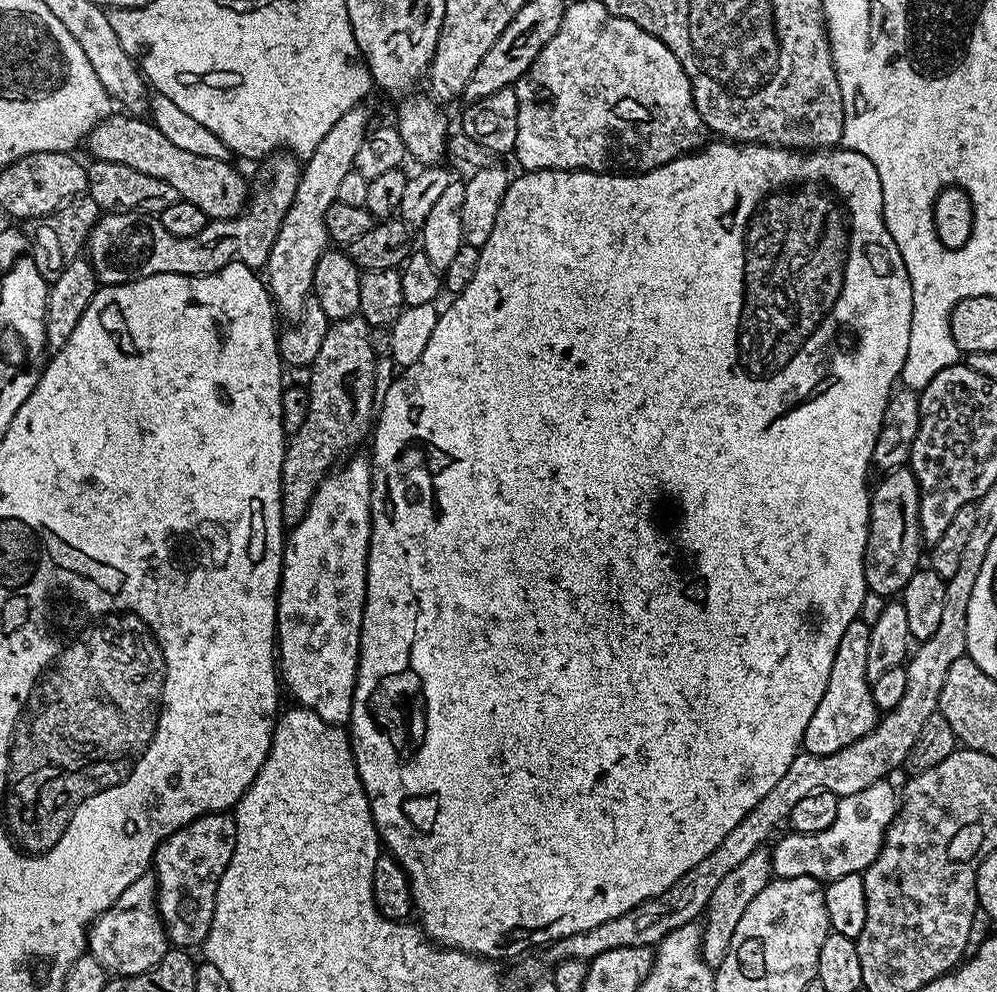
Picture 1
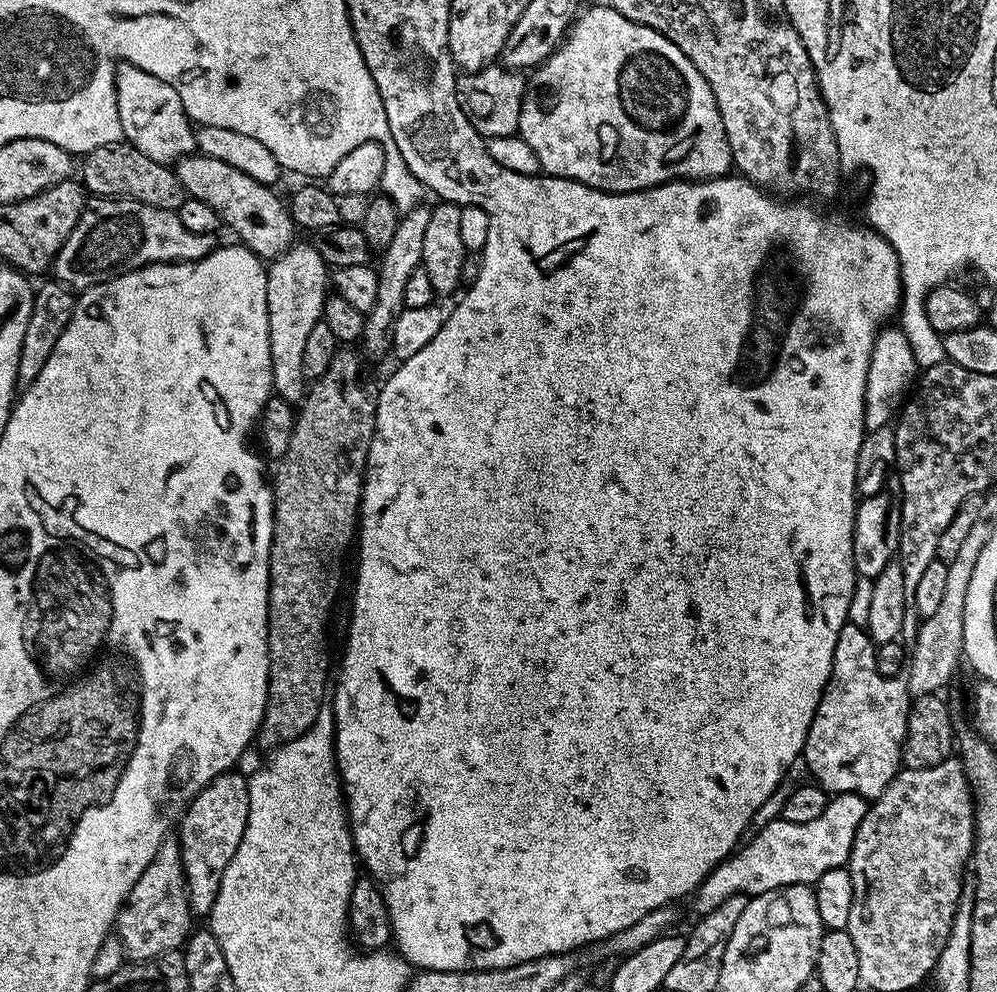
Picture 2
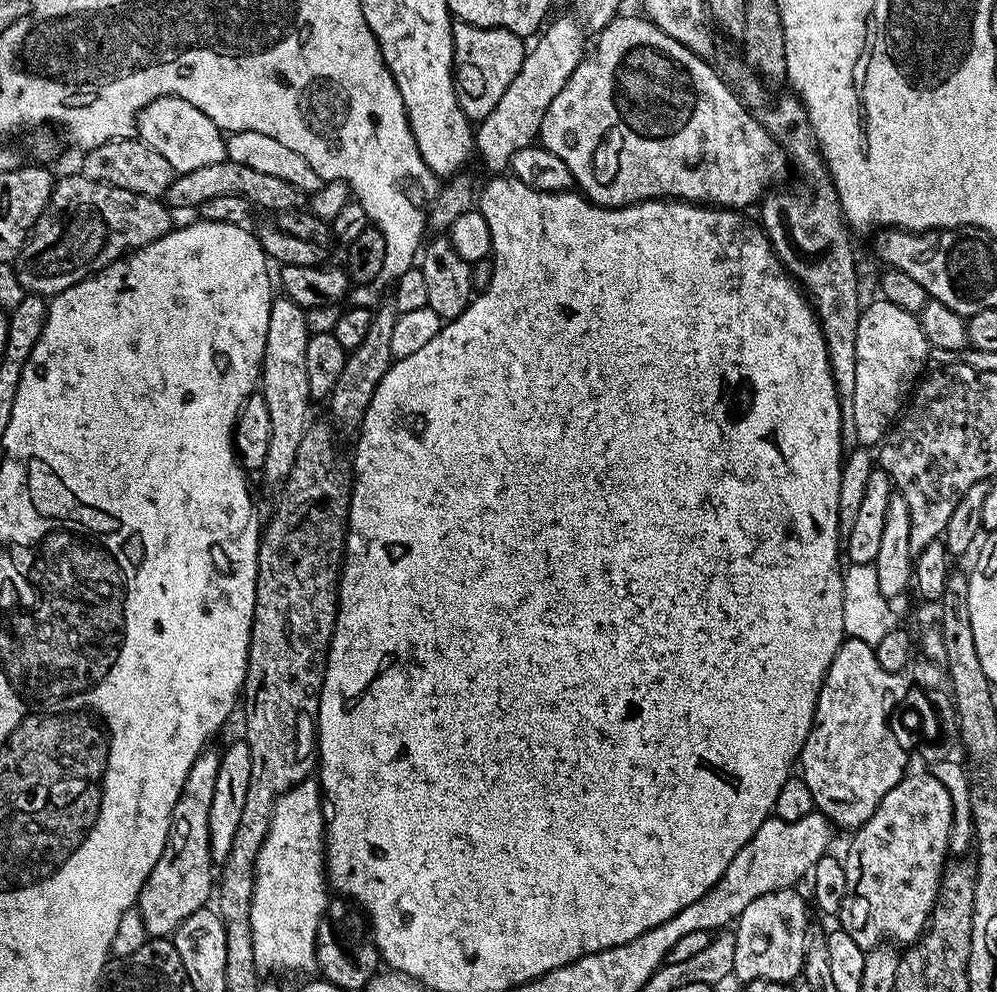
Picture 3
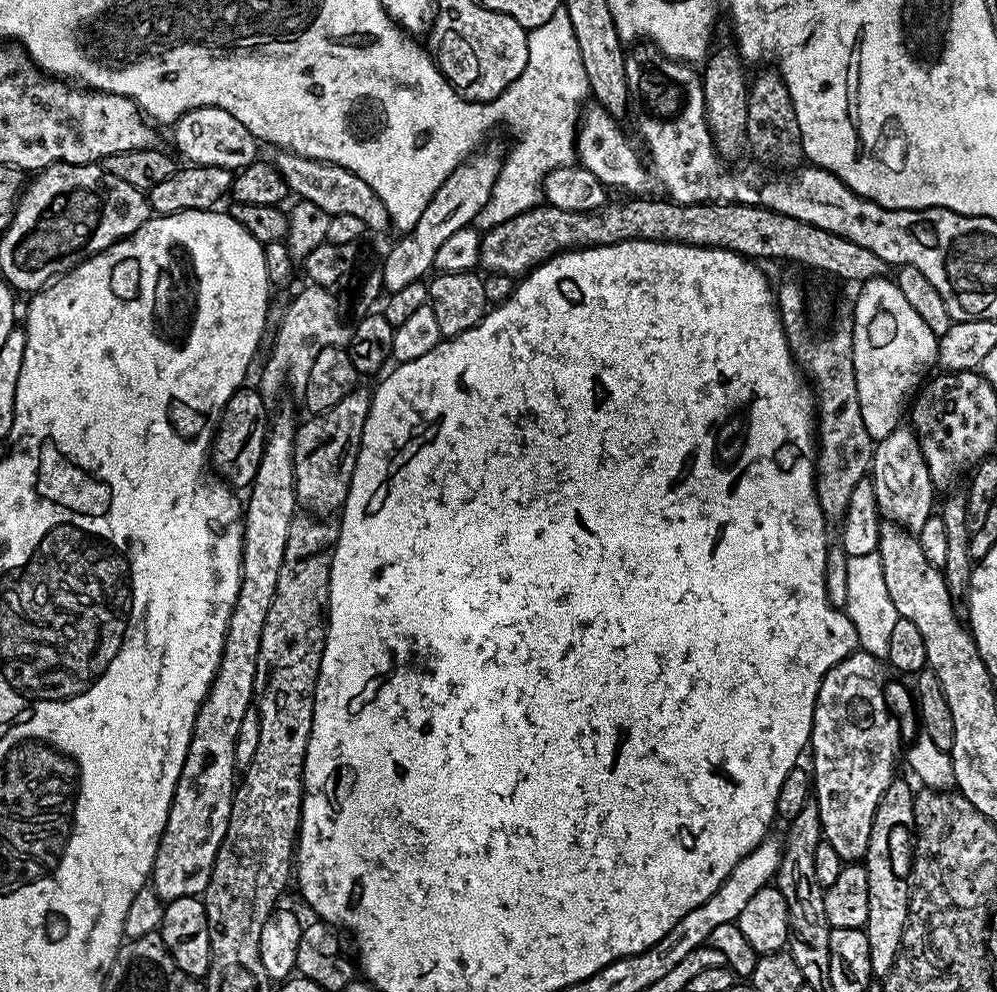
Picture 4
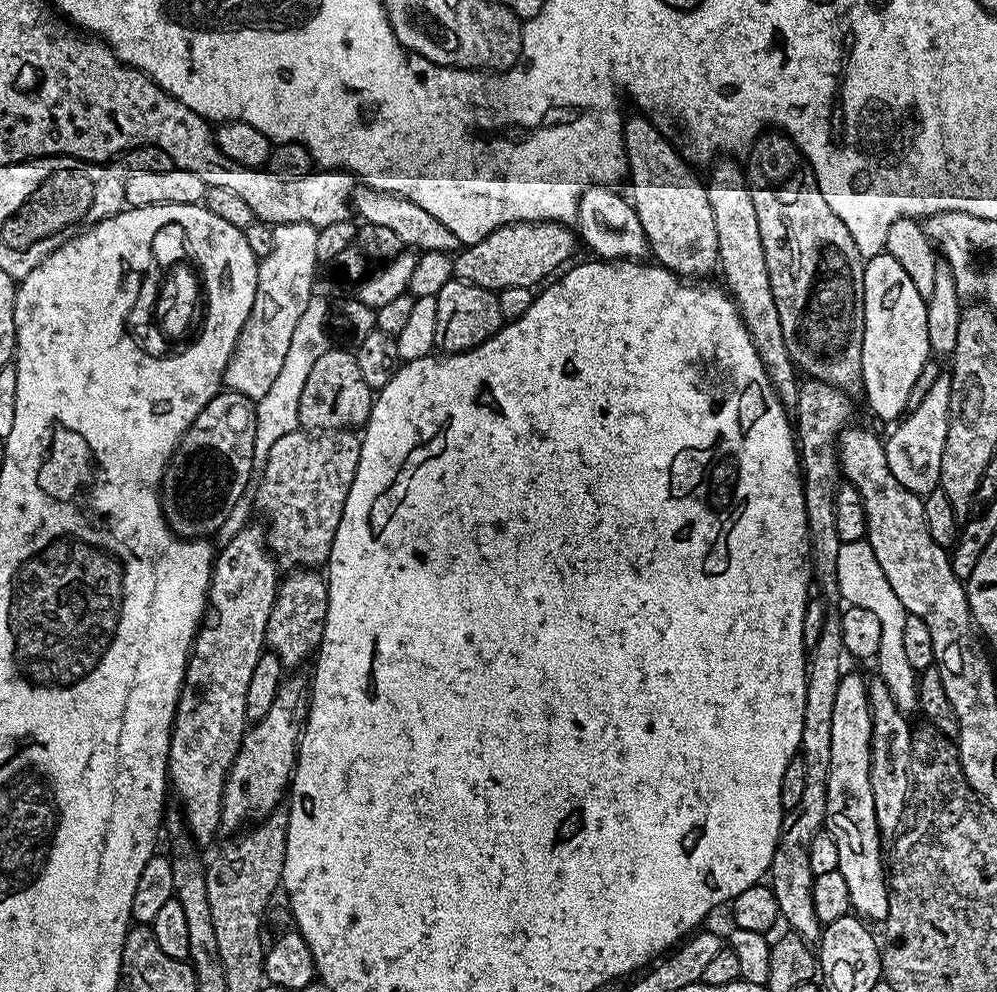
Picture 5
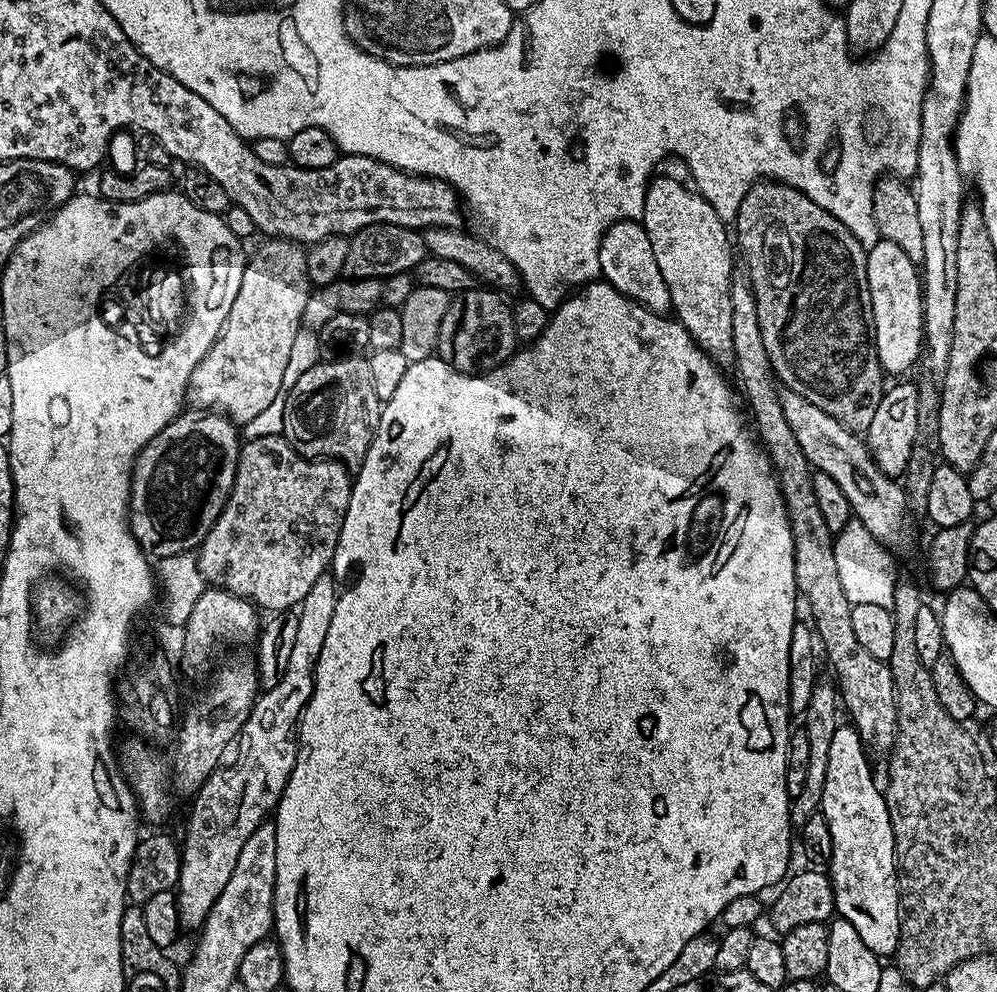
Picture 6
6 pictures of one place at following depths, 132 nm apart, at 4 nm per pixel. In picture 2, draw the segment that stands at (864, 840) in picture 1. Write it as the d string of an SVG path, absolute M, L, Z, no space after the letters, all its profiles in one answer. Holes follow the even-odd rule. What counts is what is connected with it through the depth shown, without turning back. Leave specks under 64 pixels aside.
M842 792L829 799L822 815L810 822L786 822L774 819L755 833L756 837L743 846L737 847L728 859L706 877L694 893L697 917L710 914L726 902L726 898L760 896L775 888L791 884L815 885L826 870L843 868L848 863L858 826L866 818L869 801L853 792Z

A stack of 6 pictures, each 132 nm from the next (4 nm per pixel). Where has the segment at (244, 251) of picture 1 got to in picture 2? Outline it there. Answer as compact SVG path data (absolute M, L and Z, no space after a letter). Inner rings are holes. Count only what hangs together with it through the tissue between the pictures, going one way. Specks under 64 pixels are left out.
M92 198L70 230L66 242L52 261L51 275L73 290L83 290L112 280L148 264L175 264L181 260L201 260L217 247L213 234L194 234L186 230L175 212L137 200Z

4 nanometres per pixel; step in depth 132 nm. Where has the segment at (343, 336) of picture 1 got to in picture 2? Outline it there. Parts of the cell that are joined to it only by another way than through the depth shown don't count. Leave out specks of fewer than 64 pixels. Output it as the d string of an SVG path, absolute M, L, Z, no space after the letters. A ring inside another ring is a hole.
M348 346L337 350L330 362L330 370L307 389L296 413L290 446L286 446L286 454L275 461L276 473L270 476L272 545L268 571L268 697L258 733L258 744L267 750L275 750L306 734L326 704L324 683L328 680L328 656L324 653L324 627L336 600L339 560L358 532L364 467L368 464L370 442L376 429L376 396L368 393L364 385L364 376L360 373L361 353L352 351L356 350Z

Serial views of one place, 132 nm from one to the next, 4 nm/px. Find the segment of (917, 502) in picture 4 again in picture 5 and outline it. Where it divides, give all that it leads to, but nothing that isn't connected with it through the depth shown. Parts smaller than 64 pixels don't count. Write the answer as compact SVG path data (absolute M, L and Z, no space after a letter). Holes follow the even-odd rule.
M941 374L930 386L930 391L922 402L914 407L895 425L892 437L884 440L886 462L890 466L890 474L921 498L930 492L937 491L942 470L942 450L946 446L946 430L948 429L948 415L950 414L950 386L951 375Z

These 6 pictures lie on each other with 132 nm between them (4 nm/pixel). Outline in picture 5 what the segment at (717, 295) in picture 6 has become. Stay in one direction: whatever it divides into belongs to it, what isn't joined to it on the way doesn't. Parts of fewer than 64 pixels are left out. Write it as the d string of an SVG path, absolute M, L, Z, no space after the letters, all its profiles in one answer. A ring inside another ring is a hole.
M644 114L629 115L624 121L624 149L628 159L627 179L632 179L630 199L638 214L638 222L642 222L642 230L646 230L648 251L651 259L661 268L670 270L681 278L708 278L718 268L718 230L714 230L714 214L710 210L710 198L703 179L699 180L688 169L689 161L676 153L676 148L651 124Z

